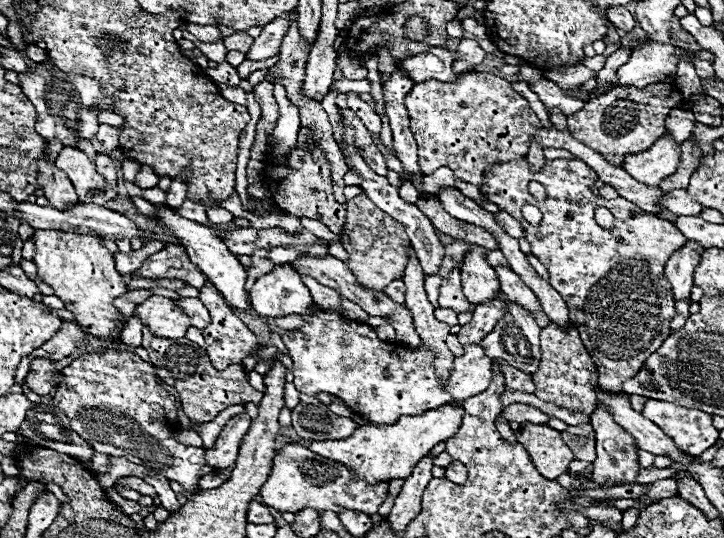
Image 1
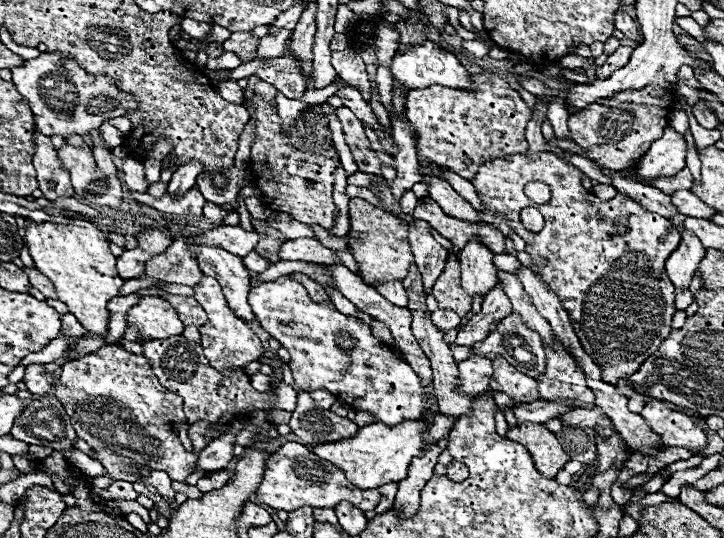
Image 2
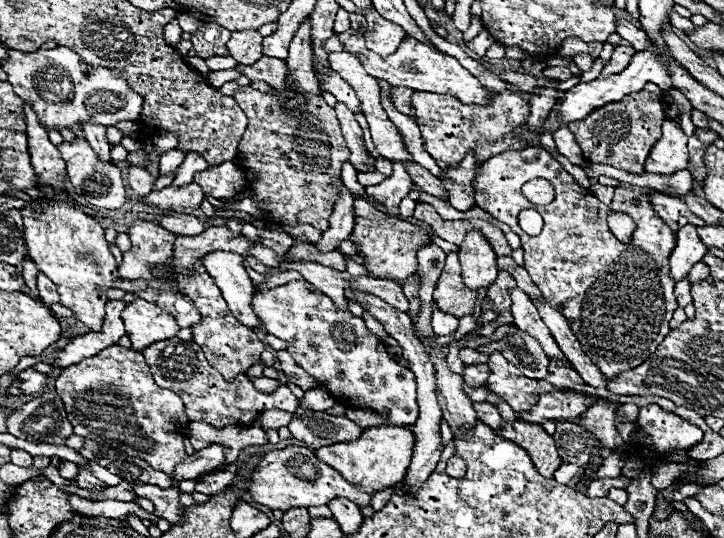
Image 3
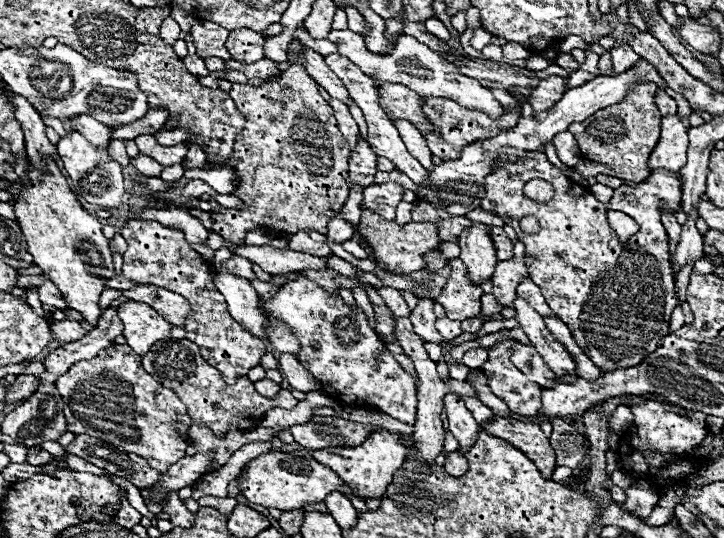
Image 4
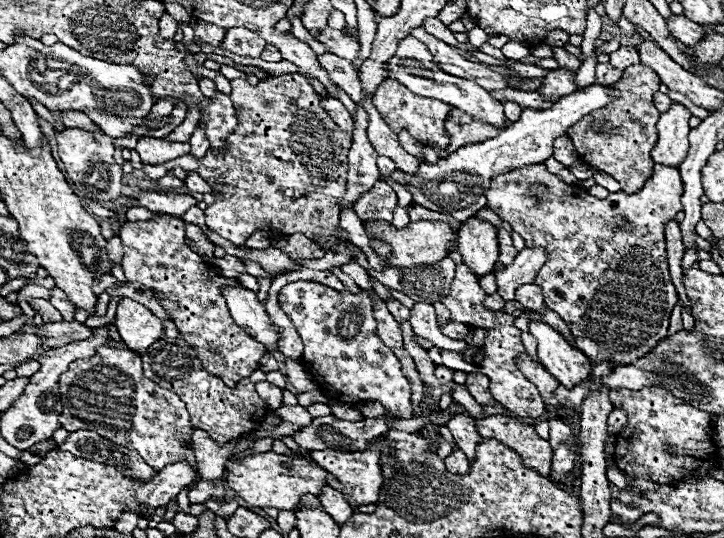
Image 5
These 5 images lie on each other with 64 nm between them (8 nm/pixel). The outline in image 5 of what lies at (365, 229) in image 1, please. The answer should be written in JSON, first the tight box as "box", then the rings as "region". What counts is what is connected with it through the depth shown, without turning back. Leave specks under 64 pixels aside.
{"box":[364,220,456,268],"region":[[[428,220],[410,222],[404,230],[396,230],[394,226],[390,226],[390,222],[368,222],[364,224],[364,228],[370,236],[384,238],[384,242],[392,246],[392,254],[388,260],[392,266],[402,266],[402,268],[430,264],[430,262],[438,262],[446,258],[450,250],[454,248],[454,240],[456,240],[456,234],[446,222],[428,222]]]}

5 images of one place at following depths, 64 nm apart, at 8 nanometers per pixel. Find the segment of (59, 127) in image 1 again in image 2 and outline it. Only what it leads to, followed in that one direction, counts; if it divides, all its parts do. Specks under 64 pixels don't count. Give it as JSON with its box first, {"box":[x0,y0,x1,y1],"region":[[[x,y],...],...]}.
{"box":[10,52,138,136],"region":[[[42,52],[38,58],[24,60],[22,66],[10,68],[10,72],[16,90],[28,100],[30,110],[34,112],[38,130],[46,136],[88,134],[106,120],[126,116],[128,110],[138,108],[138,100],[120,90],[116,80],[104,74],[88,74],[76,64],[76,60],[64,60],[60,52]]]}

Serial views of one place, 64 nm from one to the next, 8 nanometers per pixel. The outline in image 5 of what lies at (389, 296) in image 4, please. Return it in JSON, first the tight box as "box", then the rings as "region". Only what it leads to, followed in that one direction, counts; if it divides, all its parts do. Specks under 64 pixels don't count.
{"box":[386,300,410,324],"region":[[[388,300],[386,302],[386,306],[388,306],[388,310],[390,310],[390,314],[394,316],[394,320],[399,324],[408,321],[410,317],[410,309],[406,308],[403,304],[400,304],[398,300]]]}

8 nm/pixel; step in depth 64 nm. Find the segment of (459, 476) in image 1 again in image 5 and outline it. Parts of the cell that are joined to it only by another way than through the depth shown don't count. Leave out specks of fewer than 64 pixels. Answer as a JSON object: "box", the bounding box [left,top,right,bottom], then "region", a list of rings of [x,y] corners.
{"box":[444,450,470,474],"region":[[[454,450],[450,456],[446,456],[444,464],[446,464],[446,470],[452,474],[466,474],[470,470],[470,464],[460,450]]]}

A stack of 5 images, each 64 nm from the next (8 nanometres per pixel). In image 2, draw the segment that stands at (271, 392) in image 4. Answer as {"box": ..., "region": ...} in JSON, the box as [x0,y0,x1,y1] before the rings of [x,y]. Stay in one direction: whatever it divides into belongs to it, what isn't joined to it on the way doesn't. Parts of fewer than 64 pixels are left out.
{"box":[250,374,272,392],"region":[[[254,374],[250,376],[252,380],[252,386],[258,390],[258,392],[270,392],[272,390],[272,378],[270,376],[264,376],[264,374]]]}

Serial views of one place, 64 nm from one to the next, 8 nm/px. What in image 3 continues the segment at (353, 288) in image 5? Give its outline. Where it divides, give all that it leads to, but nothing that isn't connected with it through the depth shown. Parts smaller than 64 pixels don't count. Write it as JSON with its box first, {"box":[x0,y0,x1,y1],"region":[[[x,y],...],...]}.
{"box":[363,311,389,340],"region":[[[367,311],[363,312],[363,319],[366,322],[367,328],[372,332],[376,337],[381,340],[385,340],[389,337],[388,333],[385,331],[383,325],[376,320],[370,313]]]}

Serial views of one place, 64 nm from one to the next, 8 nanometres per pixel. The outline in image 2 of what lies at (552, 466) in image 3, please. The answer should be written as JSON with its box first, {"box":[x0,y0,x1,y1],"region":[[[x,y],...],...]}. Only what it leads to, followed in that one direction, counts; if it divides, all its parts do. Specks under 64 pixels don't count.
{"box":[506,422,568,478],"region":[[[522,422],[516,428],[508,428],[506,438],[526,446],[538,472],[546,478],[554,478],[556,472],[568,462],[568,456],[558,444],[556,436],[544,424],[534,426],[532,422]]]}

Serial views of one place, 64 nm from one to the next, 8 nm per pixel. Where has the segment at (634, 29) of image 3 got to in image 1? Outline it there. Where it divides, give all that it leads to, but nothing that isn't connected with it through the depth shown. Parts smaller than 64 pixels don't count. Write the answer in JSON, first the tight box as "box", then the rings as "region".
{"box":[608,6,636,32],"region":[[[614,6],[608,10],[608,20],[620,28],[620,30],[626,30],[626,32],[632,32],[636,22],[634,22],[634,16],[624,8],[624,6]]]}

